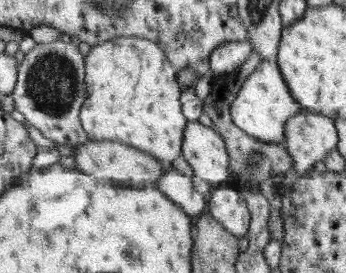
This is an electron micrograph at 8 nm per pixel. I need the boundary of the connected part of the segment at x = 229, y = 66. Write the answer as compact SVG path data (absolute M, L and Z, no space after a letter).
M250 41L223 42L212 55L212 71L215 76L225 75L241 69L251 52Z

